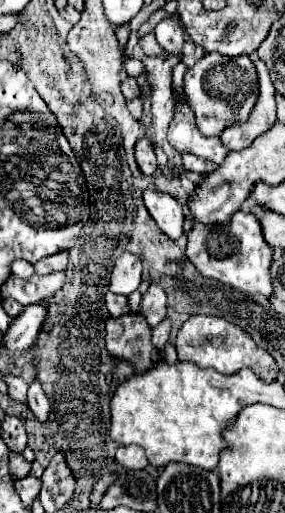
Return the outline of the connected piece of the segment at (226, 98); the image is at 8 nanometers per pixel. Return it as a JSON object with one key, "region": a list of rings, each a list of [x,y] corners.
{"region":[[[207,53],[185,75],[185,97],[195,113],[197,129],[205,137],[219,137],[231,125],[243,125],[259,99],[259,77],[249,55],[225,57],[221,53]]]}

